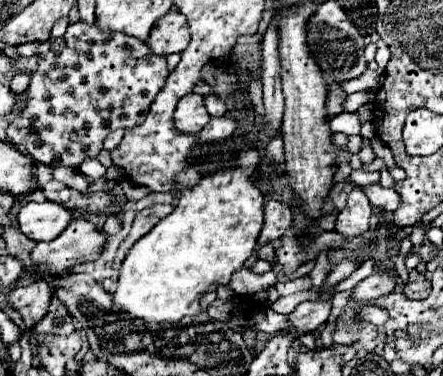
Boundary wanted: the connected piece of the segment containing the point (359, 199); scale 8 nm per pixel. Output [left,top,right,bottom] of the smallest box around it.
[335,187,373,237]

